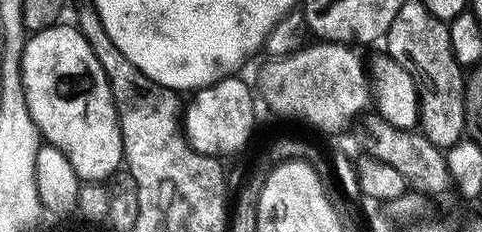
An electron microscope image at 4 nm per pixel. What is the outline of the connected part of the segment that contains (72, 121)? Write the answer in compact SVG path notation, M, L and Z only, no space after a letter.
M64 24L51 25L40 33L31 34L25 40L20 70L26 103L30 107L34 123L40 128L41 138L47 144L58 147L58 151L62 151L62 155L70 159L70 167L74 167L81 182L104 183L109 180L113 172L121 168L124 160L124 144L116 104L112 98L110 83L102 71L102 63L98 63L90 43L86 43L79 28Z

